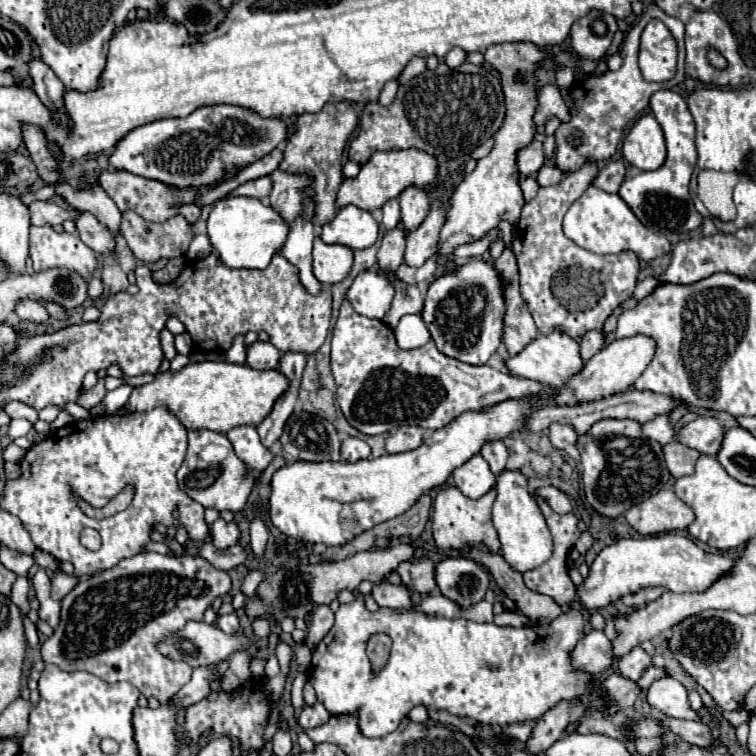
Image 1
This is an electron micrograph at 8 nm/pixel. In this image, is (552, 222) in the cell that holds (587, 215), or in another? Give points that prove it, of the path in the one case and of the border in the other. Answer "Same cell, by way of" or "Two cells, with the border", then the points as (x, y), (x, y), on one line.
Two cells, with the border (566, 219), (563, 221), (564, 234), (578, 244), (578, 246), (601, 255), (631, 250), (636, 253), (639, 259)

